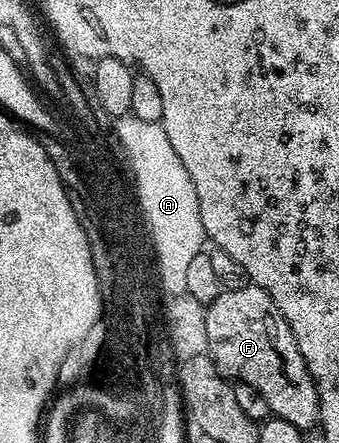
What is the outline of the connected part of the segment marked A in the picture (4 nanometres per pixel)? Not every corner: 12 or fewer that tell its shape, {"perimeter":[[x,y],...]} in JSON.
{"perimeter":[[113,123],[160,251],[186,294],[206,245],[195,185],[161,123]]}

